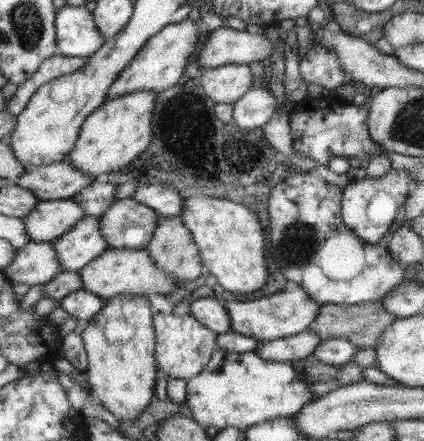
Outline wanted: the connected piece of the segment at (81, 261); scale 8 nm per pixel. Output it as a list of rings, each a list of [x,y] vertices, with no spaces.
[[[98,215],[80,218],[68,232],[51,242],[57,251],[60,269],[64,271],[78,272],[88,262],[94,261],[109,250],[109,244],[100,231]]]

